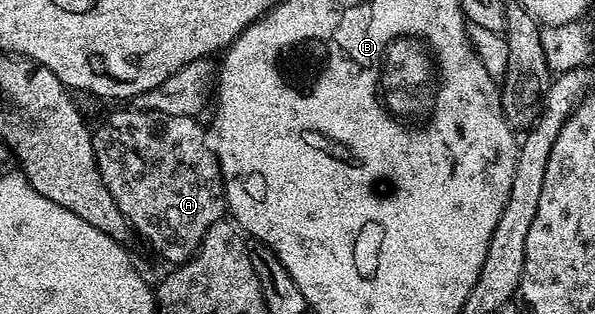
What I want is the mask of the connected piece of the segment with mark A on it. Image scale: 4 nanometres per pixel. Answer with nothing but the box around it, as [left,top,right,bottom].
[93,107,227,266]

